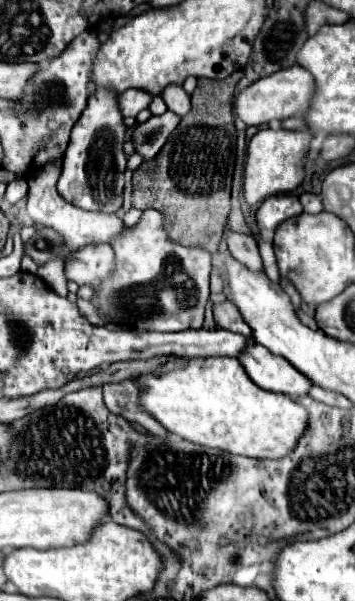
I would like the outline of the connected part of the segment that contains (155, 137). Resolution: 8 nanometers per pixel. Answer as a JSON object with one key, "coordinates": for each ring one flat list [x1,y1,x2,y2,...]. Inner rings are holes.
{"coordinates":[[165,111,159,117,151,117,149,121,141,123,133,131,135,139,135,151,139,151,145,159,151,159,159,153,159,149,165,145,171,131,179,125,179,117,173,111]]}

